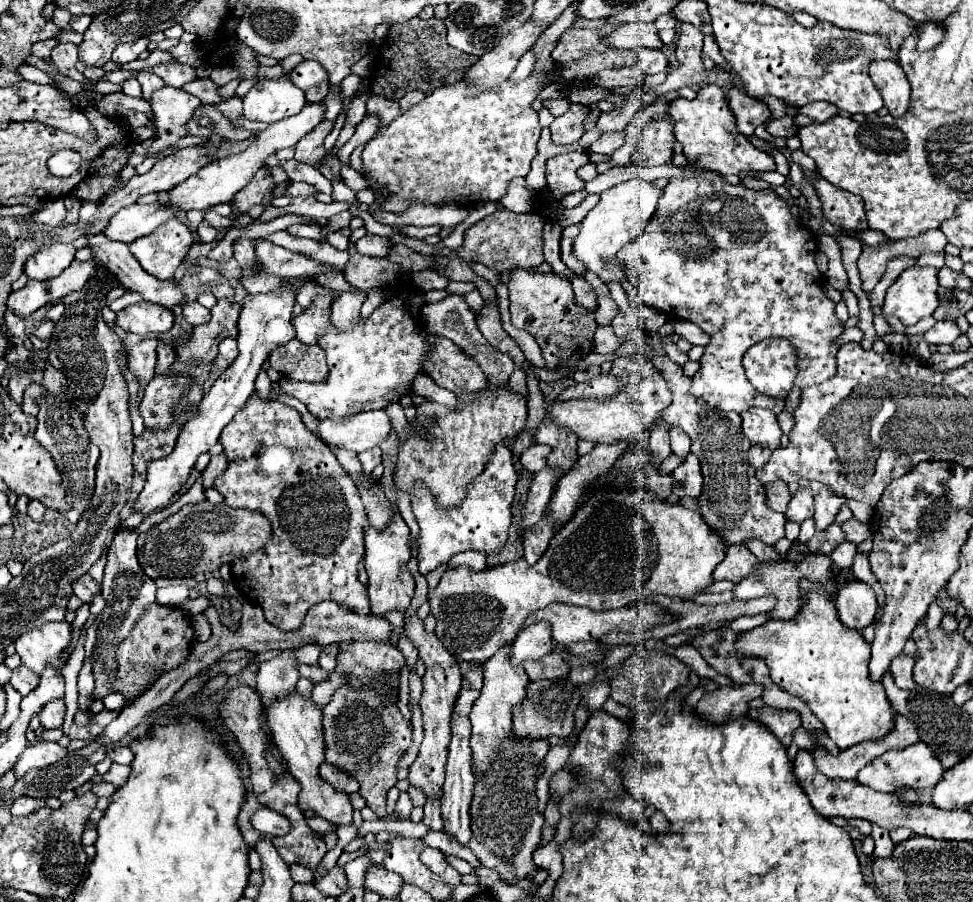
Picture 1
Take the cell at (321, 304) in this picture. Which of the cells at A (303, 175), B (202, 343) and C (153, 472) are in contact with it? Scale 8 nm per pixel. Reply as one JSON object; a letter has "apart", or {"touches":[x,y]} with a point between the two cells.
{"A":"apart","B":"apart","C":{"touches":[293,326]}}

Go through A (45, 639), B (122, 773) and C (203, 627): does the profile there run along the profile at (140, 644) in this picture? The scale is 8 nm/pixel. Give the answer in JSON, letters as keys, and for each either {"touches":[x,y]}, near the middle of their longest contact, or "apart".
{"A":"apart","B":"apart","C":{"touches":[193,630]}}

